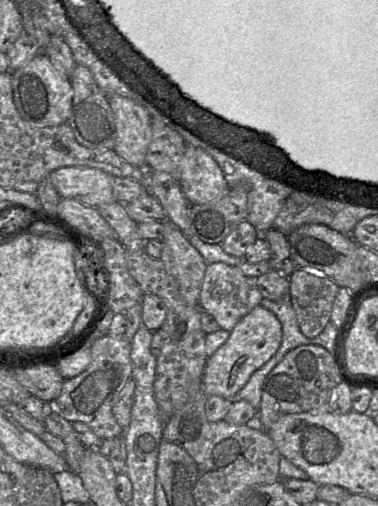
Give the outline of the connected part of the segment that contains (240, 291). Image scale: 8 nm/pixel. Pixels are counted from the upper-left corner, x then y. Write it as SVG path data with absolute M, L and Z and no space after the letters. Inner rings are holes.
M212 263L207 266L199 296L199 307L215 318L220 329L231 332L244 316L261 305L262 300L257 278L245 276L238 266L225 263Z

